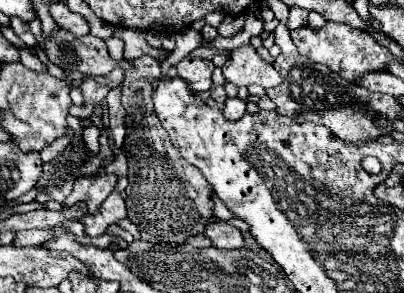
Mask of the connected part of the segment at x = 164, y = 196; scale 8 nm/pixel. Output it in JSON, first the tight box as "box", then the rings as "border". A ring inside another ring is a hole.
{"box":[122,56,214,244],"border":[[[140,56],[134,60],[134,68],[126,72],[124,82],[122,82],[122,106],[126,108],[126,140],[124,140],[124,148],[126,148],[126,158],[128,158],[128,200],[126,200],[126,208],[128,208],[128,218],[138,226],[142,240],[150,240],[150,242],[170,242],[170,244],[182,244],[188,240],[188,236],[192,234],[202,234],[204,226],[208,224],[210,218],[214,218],[212,214],[212,188],[206,182],[206,178],[196,170],[196,166],[188,164],[180,152],[172,146],[172,142],[168,140],[166,130],[162,128],[158,116],[154,114],[154,106],[152,106],[152,92],[154,86],[148,82],[150,78],[160,80],[160,62],[152,56]]]}

